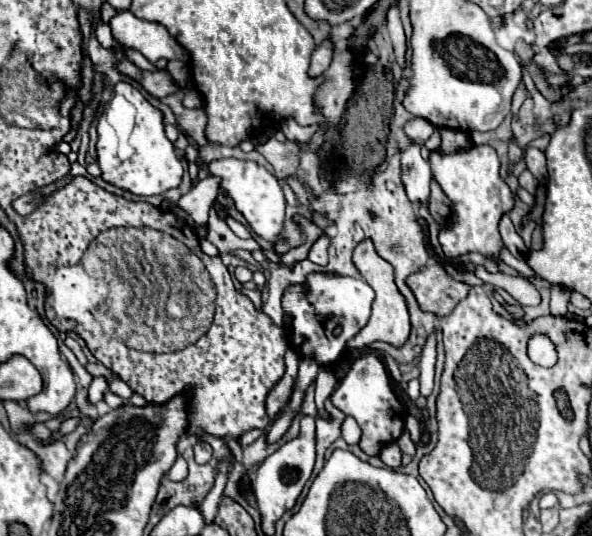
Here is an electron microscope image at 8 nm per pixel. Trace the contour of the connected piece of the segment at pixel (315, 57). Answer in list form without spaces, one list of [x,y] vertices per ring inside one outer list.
[[[325,39],[323,43],[319,43],[311,55],[311,67],[309,67],[309,77],[319,77],[321,73],[325,73],[331,65],[333,59],[333,51],[335,45],[331,39]]]

